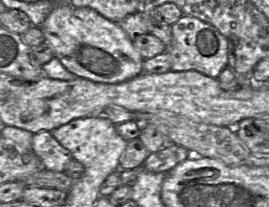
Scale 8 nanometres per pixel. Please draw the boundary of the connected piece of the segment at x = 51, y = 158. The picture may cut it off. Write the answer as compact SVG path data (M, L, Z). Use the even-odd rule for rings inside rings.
M48 131L33 134L31 144L31 152L38 157L44 169L64 172L73 159L70 152Z

